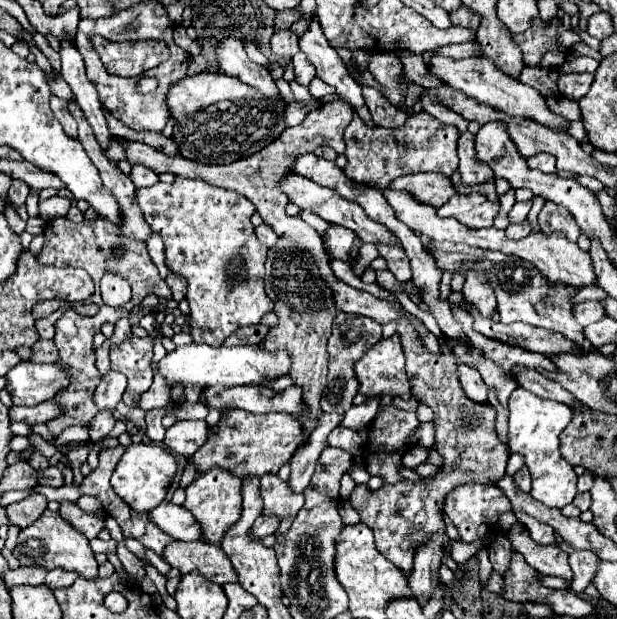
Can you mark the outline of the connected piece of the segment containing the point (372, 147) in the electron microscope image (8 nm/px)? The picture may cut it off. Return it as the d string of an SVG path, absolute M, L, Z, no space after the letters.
M420 112L408 118L402 128L366 128L366 124L354 116L348 128L344 130L346 142L346 158L348 166L344 174L354 178L356 182L374 182L380 190L388 188L390 182L398 176L416 174L416 172L440 172L444 176L452 176L458 168L456 142L458 142L456 126L442 124L428 112Z

